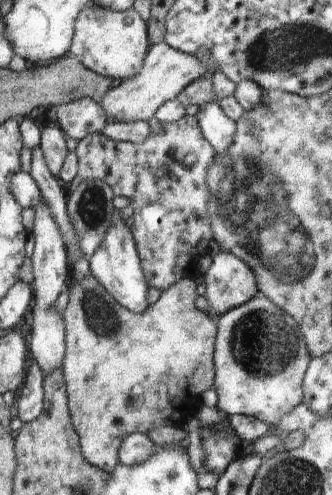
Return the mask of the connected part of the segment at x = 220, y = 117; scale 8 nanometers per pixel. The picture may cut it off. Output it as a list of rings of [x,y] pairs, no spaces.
[[[213,101],[201,105],[196,117],[202,135],[213,147],[215,156],[228,151],[236,134],[236,122],[223,112],[219,103]]]

